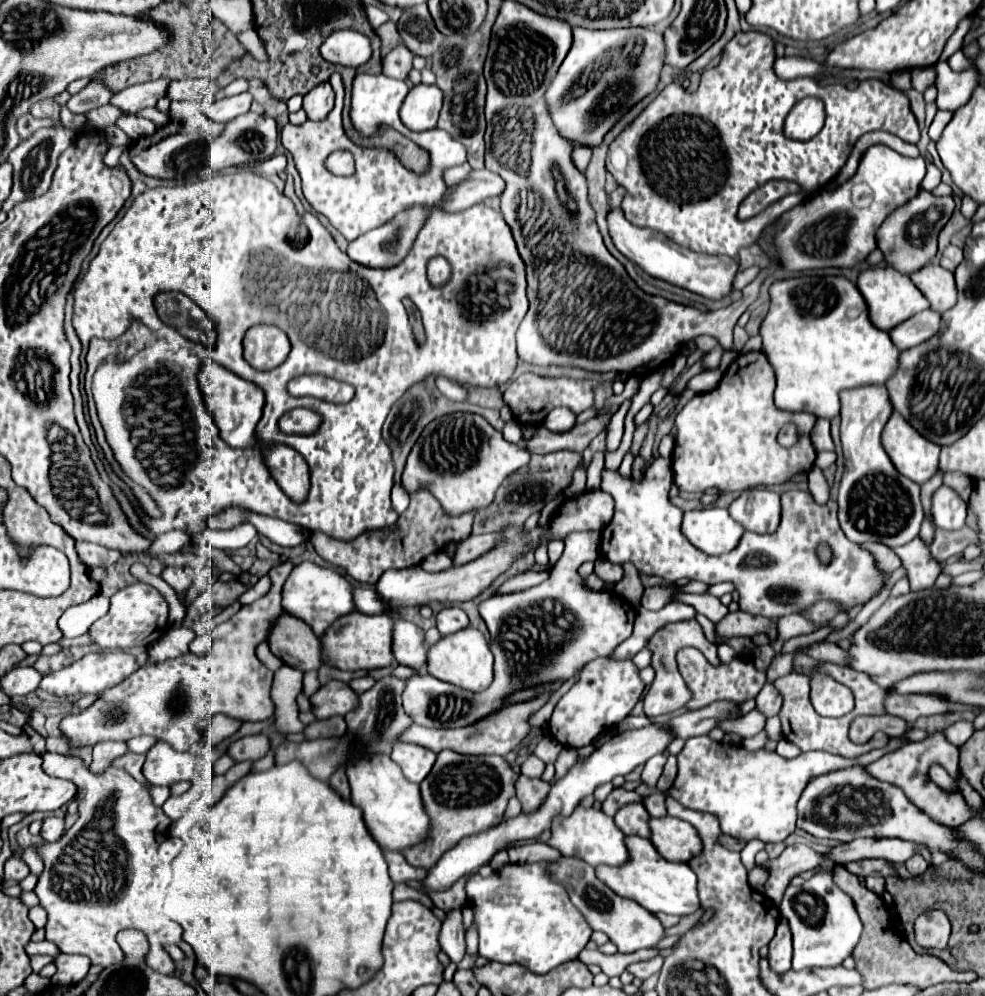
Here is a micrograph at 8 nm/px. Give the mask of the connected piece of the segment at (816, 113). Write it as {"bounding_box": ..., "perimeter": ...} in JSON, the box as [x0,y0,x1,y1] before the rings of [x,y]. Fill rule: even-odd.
{"bounding_box":[784,97,824,140],"perimeter":[[[808,97],[798,102],[788,114],[784,134],[794,140],[810,140],[822,130],[824,121],[823,102],[818,98]]]}

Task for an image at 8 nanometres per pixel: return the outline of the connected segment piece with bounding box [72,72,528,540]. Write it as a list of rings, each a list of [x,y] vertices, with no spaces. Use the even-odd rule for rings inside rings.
[[[334,72],[334,74],[330,76],[330,84],[332,84],[332,88],[334,88],[334,92],[336,92],[336,104],[334,104],[334,110],[332,110],[332,112],[330,112],[330,114],[328,114],[328,116],[326,116],[324,120],[318,120],[318,122],[314,122],[314,120],[306,120],[306,122],[304,122],[304,124],[300,124],[300,126],[294,126],[294,124],[290,124],[290,122],[288,122],[288,124],[286,124],[286,126],[282,128],[282,144],[284,144],[284,148],[286,148],[286,150],[290,150],[290,152],[292,152],[292,156],[294,156],[294,164],[296,164],[296,170],[300,172],[300,178],[302,178],[302,190],[304,190],[304,196],[306,196],[308,204],[310,204],[310,206],[312,206],[312,208],[314,208],[314,210],[316,210],[318,214],[324,214],[324,216],[326,216],[328,220],[332,220],[332,226],[334,226],[334,228],[338,228],[338,230],[340,230],[340,234],[347,234],[347,240],[350,239],[350,234],[348,236],[348,232],[368,232],[368,230],[376,228],[376,226],[382,226],[382,224],[390,222],[390,220],[392,220],[392,218],[394,218],[394,216],[396,216],[398,212],[402,212],[402,210],[408,210],[408,208],[412,208],[412,206],[420,206],[422,210],[430,212],[430,214],[426,216],[426,220],[424,220],[424,226],[420,228],[420,232],[418,232],[418,236],[416,236],[416,240],[414,240],[414,246],[412,246],[412,250],[408,252],[408,256],[406,256],[406,258],[404,258],[404,260],[402,260],[402,262],[400,262],[398,266],[392,266],[392,268],[366,268],[366,266],[354,268],[356,263],[353,262],[345,252],[341,251],[341,249],[337,246],[328,230],[326,230],[326,228],[324,228],[324,226],[320,224],[318,218],[313,214],[309,215],[309,213],[298,214],[298,212],[296,212],[296,208],[294,208],[294,202],[292,202],[292,200],[290,200],[288,196],[284,196],[282,192],[278,192],[278,188],[276,188],[276,186],[274,186],[274,184],[272,184],[270,180],[266,180],[266,178],[262,178],[262,176],[258,176],[258,174],[246,171],[244,166],[230,167],[220,172],[210,172],[210,170],[206,168],[206,174],[200,174],[200,178],[194,178],[192,182],[187,182],[187,184],[180,182],[180,185],[177,184],[174,186],[156,186],[156,188],[148,188],[148,190],[144,190],[144,192],[142,192],[142,194],[140,194],[140,196],[138,196],[138,198],[136,198],[136,200],[132,202],[132,206],[128,208],[128,212],[124,214],[124,218],[122,218],[122,220],[118,220],[118,224],[116,224],[116,226],[114,226],[114,230],[112,230],[112,232],[108,234],[108,238],[106,238],[106,240],[102,242],[102,246],[100,246],[100,252],[98,252],[98,256],[96,256],[96,258],[94,258],[94,260],[90,262],[88,274],[86,274],[86,276],[84,276],[84,278],[80,280],[80,284],[78,284],[76,292],[74,292],[74,316],[72,316],[72,326],[74,326],[76,334],[78,334],[78,338],[82,340],[82,346],[84,346],[84,350],[86,350],[86,346],[88,346],[88,342],[90,342],[92,338],[118,338],[118,336],[120,336],[120,334],[122,334],[122,332],[124,332],[124,330],[126,330],[126,328],[130,326],[130,322],[132,322],[132,320],[136,320],[136,318],[138,318],[140,322],[144,322],[144,324],[146,324],[146,326],[148,326],[148,328],[150,328],[150,330],[152,330],[152,332],[156,334],[156,342],[154,342],[152,346],[148,346],[146,350],[140,350],[138,354],[134,354],[134,356],[132,356],[130,360],[126,360],[126,362],[122,362],[122,364],[120,364],[120,362],[102,362],[102,364],[98,366],[98,370],[96,370],[96,374],[94,374],[94,382],[92,382],[92,394],[94,394],[94,402],[96,402],[98,418],[100,418],[100,424],[102,424],[102,428],[104,428],[104,432],[106,432],[106,440],[108,440],[108,444],[110,444],[110,448],[112,448],[112,452],[114,452],[114,458],[116,458],[116,462],[120,464],[120,468],[124,470],[124,474],[126,474],[126,476],[128,476],[128,478],[130,478],[132,482],[140,484],[140,486],[142,486],[142,488],[144,488],[144,490],[146,490],[146,492],[148,492],[148,494],[152,496],[152,500],[156,502],[156,506],[158,506],[158,508],[160,508],[160,512],[162,512],[162,518],[160,518],[160,520],[158,520],[158,524],[154,526],[154,536],[160,536],[160,534],[164,534],[164,532],[170,532],[170,530],[184,530],[184,532],[188,532],[188,536],[190,536],[190,538],[194,538],[196,534],[200,534],[202,530],[206,530],[206,528],[208,528],[208,518],[212,518],[212,516],[216,516],[216,514],[220,514],[220,512],[224,512],[224,510],[228,510],[228,508],[242,508],[242,510],[248,510],[248,512],[256,512],[256,514],[264,514],[264,516],[280,518],[280,520],[286,520],[286,522],[302,524],[302,526],[304,526],[304,528],[308,528],[310,532],[322,532],[322,534],[326,534],[326,536],[330,536],[330,538],[336,538],[336,540],[354,540],[354,538],[358,538],[360,534],[364,534],[364,532],[368,532],[368,530],[382,530],[382,528],[386,528],[386,526],[392,526],[392,524],[394,524],[394,522],[398,520],[398,514],[396,514],[396,512],[392,510],[392,506],[390,506],[390,490],[392,490],[392,484],[394,484],[394,482],[392,482],[392,476],[394,476],[394,464],[392,464],[390,448],[386,446],[386,442],[384,442],[384,440],[382,440],[382,436],[380,436],[382,424],[384,424],[384,420],[386,420],[386,416],[388,416],[388,412],[390,412],[392,404],[394,404],[394,402],[396,402],[396,400],[398,400],[398,398],[400,398],[400,396],[402,396],[402,394],[404,394],[404,392],[406,392],[408,388],[412,388],[414,384],[420,384],[420,382],[424,382],[424,380],[426,380],[428,376],[434,376],[434,378],[438,378],[438,376],[444,376],[444,378],[448,378],[448,380],[454,380],[454,382],[458,382],[458,384],[472,384],[472,386],[480,386],[480,388],[494,388],[494,386],[502,386],[502,384],[506,384],[506,382],[510,380],[510,376],[512,376],[514,368],[516,368],[516,362],[518,362],[518,356],[516,356],[516,330],[518,330],[518,326],[520,326],[520,322],[522,322],[522,318],[526,316],[526,310],[528,310],[528,300],[526,300],[526,266],[524,266],[524,260],[522,260],[522,258],[520,258],[520,254],[518,254],[518,248],[516,248],[516,242],[514,242],[512,230],[510,230],[510,226],[508,226],[508,224],[504,222],[504,218],[502,218],[502,212],[498,212],[498,210],[492,210],[492,208],[488,208],[486,204],[480,204],[480,206],[472,206],[472,208],[466,208],[466,210],[462,210],[462,212],[452,212],[452,214],[450,214],[448,210],[444,210],[444,208],[442,208],[442,200],[444,200],[444,194],[446,194],[446,190],[448,190],[448,186],[446,186],[446,182],[444,182],[444,170],[448,170],[450,166],[458,166],[458,164],[466,162],[466,148],[464,148],[462,144],[458,144],[458,140],[454,140],[454,138],[452,138],[452,136],[450,136],[448,132],[442,132],[440,128],[434,128],[434,130],[426,130],[426,132],[412,132],[412,130],[408,130],[408,128],[406,128],[406,126],[404,126],[404,124],[400,122],[400,116],[398,116],[398,112],[400,112],[400,106],[402,106],[402,102],[408,94],[408,90],[410,90],[406,82],[402,82],[402,80],[396,80],[396,78],[388,78],[388,76],[384,76],[384,74],[378,74],[378,76],[376,76],[376,74],[358,74],[358,76],[354,78],[354,88],[352,88],[350,111],[350,116],[352,124],[354,124],[354,128],[356,128],[356,130],[358,130],[360,134],[364,134],[364,136],[372,136],[372,134],[376,134],[376,132],[378,132],[378,128],[380,128],[382,124],[386,124],[386,126],[390,126],[390,128],[398,130],[400,134],[404,134],[406,138],[410,138],[412,142],[416,142],[416,144],[418,144],[420,148],[426,148],[426,150],[430,152],[430,170],[428,170],[426,174],[414,174],[412,170],[406,170],[406,168],[404,168],[404,166],[402,166],[402,164],[398,162],[397,157],[394,156],[394,153],[392,151],[370,147],[364,148],[361,146],[356,146],[356,144],[352,144],[352,142],[350,142],[350,138],[348,138],[348,136],[344,134],[344,128],[342,128],[342,100],[344,100],[344,84],[342,84],[342,78],[340,78],[340,74],[338,74],[338,72]],[[336,150],[348,150],[348,152],[352,152],[352,156],[354,156],[354,160],[356,160],[356,172],[354,172],[352,176],[334,176],[334,174],[332,174],[332,172],[330,172],[330,170],[326,168],[326,158],[328,158],[328,154],[332,154],[332,152],[336,152]],[[300,224],[304,224],[304,226],[307,228],[308,235],[306,238],[298,239],[296,246],[296,244],[294,244],[294,241],[296,240],[296,234],[298,234],[298,228],[300,228]],[[434,256],[442,256],[442,258],[446,258],[446,260],[448,260],[448,264],[450,264],[450,268],[452,268],[450,280],[448,280],[448,282],[446,282],[444,286],[432,286],[432,284],[430,284],[430,280],[426,278],[426,264],[428,264],[428,262],[430,262],[430,258],[434,258]],[[266,260],[288,260],[288,264],[292,266],[292,270],[290,270],[292,274],[290,274],[290,276],[286,274],[286,280],[282,280],[282,286],[292,286],[292,288],[296,286],[296,292],[294,292],[292,296],[286,296],[286,302],[284,302],[284,304],[282,304],[280,300],[276,300],[276,298],[274,298],[274,300],[268,300],[268,298],[264,298],[264,296],[262,296],[262,282],[264,282],[264,280],[256,278],[257,274],[253,274],[252,267],[255,267],[255,265],[257,265],[258,267],[258,264],[266,264]],[[490,264],[510,264],[510,266],[514,268],[514,288],[512,288],[512,290],[510,290],[510,288],[508,288],[508,290],[504,290],[504,292],[506,292],[506,296],[504,296],[502,292],[498,294],[498,292],[496,292],[494,288],[488,288],[488,284],[484,284],[484,274],[482,274],[482,284],[476,284],[476,286],[474,286],[474,288],[476,288],[476,292],[474,292],[474,294],[476,294],[476,302],[482,302],[482,308],[494,308],[494,306],[496,306],[496,308],[504,308],[504,304],[506,304],[506,300],[508,300],[508,292],[510,292],[510,308],[506,308],[506,312],[490,312],[490,314],[488,314],[488,316],[486,316],[484,320],[472,322],[472,320],[468,320],[468,314],[466,314],[466,312],[462,310],[462,306],[464,306],[464,292],[466,292],[466,280],[468,280],[468,278],[470,278],[470,276],[472,276],[474,272],[482,272],[482,268],[486,268],[486,266],[490,266]],[[321,283],[322,286],[326,288],[326,292],[330,292],[330,294],[328,294],[328,304],[326,304],[326,300],[310,300],[310,302],[308,302],[308,308],[306,308],[306,306],[302,306],[302,310],[300,310],[300,312],[296,310],[296,320],[294,320],[294,318],[290,318],[290,316],[288,316],[286,312],[280,312],[280,310],[278,310],[278,304],[282,304],[282,306],[290,306],[290,304],[294,304],[294,302],[298,300],[298,296],[300,296],[300,298],[302,298],[302,296],[308,296],[308,292],[312,292],[312,296],[314,296],[314,294],[316,294],[316,288],[318,288],[318,286],[321,286]],[[164,290],[174,290],[186,294],[188,297],[194,300],[196,304],[198,304],[198,306],[200,306],[202,310],[206,312],[206,314],[208,314],[211,320],[214,320],[214,326],[216,326],[215,329],[218,333],[216,346],[214,348],[207,348],[201,343],[194,342],[182,336],[177,329],[172,328],[170,326],[166,326],[166,324],[164,324],[164,322],[162,322],[162,320],[160,320],[160,318],[156,316],[156,308],[154,308],[154,302],[152,302],[152,298],[156,296],[156,292],[164,292]],[[490,292],[492,292],[492,294],[498,294],[498,302],[494,302],[494,300],[490,300],[490,298],[488,298],[488,294],[490,294]],[[404,296],[408,296],[408,298],[410,298],[410,300],[412,300],[412,302],[414,302],[414,304],[416,304],[416,306],[420,308],[420,314],[422,314],[422,322],[424,322],[424,332],[426,332],[426,340],[424,340],[424,342],[418,342],[418,340],[416,340],[416,336],[412,334],[412,328],[410,328],[408,324],[406,324],[406,326],[400,326],[400,314],[398,314],[398,304],[400,304],[400,300],[402,300]],[[256,324],[274,324],[274,326],[282,328],[282,330],[284,330],[284,332],[288,334],[288,338],[290,338],[292,350],[290,350],[290,354],[288,354],[286,362],[284,362],[284,364],[280,364],[278,368],[274,368],[272,372],[258,372],[258,370],[250,368],[250,366],[246,364],[246,360],[242,358],[242,336],[244,336],[244,332],[246,332],[246,330],[248,330],[250,326],[256,326]],[[206,358],[212,358],[212,360],[214,360],[214,362],[218,362],[220,366],[228,368],[230,372],[238,374],[238,376],[240,376],[240,378],[244,378],[244,380],[250,380],[250,382],[254,382],[256,386],[260,386],[260,388],[264,390],[264,396],[266,396],[266,406],[264,406],[264,414],[262,414],[262,418],[260,418],[260,424],[258,424],[258,432],[256,432],[256,434],[258,434],[258,438],[260,438],[262,442],[280,442],[280,444],[288,444],[288,446],[292,446],[292,448],[294,448],[296,452],[300,452],[300,454],[302,454],[302,456],[306,458],[306,464],[308,464],[308,468],[310,468],[310,494],[306,496],[306,500],[304,500],[304,502],[294,502],[292,498],[288,498],[288,496],[286,496],[286,494],[284,494],[284,492],[280,490],[280,486],[278,486],[278,484],[276,484],[276,482],[272,480],[272,476],[270,476],[268,468],[264,466],[264,462],[262,462],[262,456],[260,456],[260,452],[258,452],[258,450],[234,450],[234,448],[230,448],[230,446],[228,446],[226,442],[222,442],[222,440],[220,440],[220,434],[218,434],[218,426],[216,426],[216,422],[214,422],[212,414],[210,414],[210,412],[206,410],[206,404],[204,404],[204,396],[202,396],[202,390],[200,390],[200,382],[198,382],[198,372],[200,372],[200,366],[204,364],[204,360],[206,360]],[[302,374],[324,374],[324,376],[330,376],[330,378],[336,378],[336,380],[348,382],[348,384],[352,384],[352,386],[356,388],[356,396],[354,396],[354,400],[350,400],[348,404],[332,404],[332,402],[322,402],[322,400],[318,400],[318,398],[294,398],[294,396],[286,394],[286,382],[288,382],[288,380],[292,380],[292,378],[296,378],[296,376],[302,376]],[[300,406],[304,406],[304,408],[314,408],[314,410],[316,410],[316,412],[318,412],[318,414],[322,416],[322,424],[320,424],[318,432],[316,432],[316,434],[312,434],[312,436],[298,436],[298,434],[288,434],[288,436],[286,436],[286,434],[284,434],[284,432],[282,432],[282,430],[278,428],[278,420],[280,420],[280,416],[282,416],[284,412],[288,412],[290,408],[300,408]]]

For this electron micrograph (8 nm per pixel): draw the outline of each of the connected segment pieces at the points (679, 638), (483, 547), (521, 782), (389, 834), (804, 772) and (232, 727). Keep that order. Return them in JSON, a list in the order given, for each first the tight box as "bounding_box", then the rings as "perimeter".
[{"bounding_box":[644,620,720,718],"perimeter":[[[696,620],[674,622],[674,624],[666,624],[664,628],[660,628],[660,630],[652,636],[652,640],[650,640],[650,644],[648,644],[648,648],[652,650],[652,666],[654,666],[654,670],[656,670],[656,678],[654,678],[652,686],[648,688],[648,692],[646,692],[646,696],[644,696],[644,714],[646,714],[648,718],[676,712],[676,710],[680,710],[680,708],[686,704],[686,700],[690,700],[690,690],[686,688],[686,684],[684,684],[680,672],[676,670],[676,652],[678,652],[680,648],[684,648],[684,646],[694,646],[694,648],[698,648],[698,650],[706,656],[706,660],[708,660],[710,664],[714,664],[714,666],[720,664],[718,654],[716,654],[716,646],[706,640],[704,632],[702,632],[702,626],[700,626]]]},{"bounding_box":[454,532,502,566],"perimeter":[[[498,532],[480,534],[480,536],[468,536],[466,540],[462,540],[458,544],[454,564],[458,566],[458,564],[466,564],[466,562],[472,562],[472,560],[480,558],[484,552],[490,552],[500,540],[502,540],[502,536]]]},{"bounding_box":[516,774,550,812],"perimeter":[[[520,774],[516,780],[516,796],[522,802],[524,812],[534,810],[536,804],[542,804],[548,790],[550,790],[550,782],[544,782],[542,778],[528,778]]]},{"bounding_box":[346,756,430,852],"perimeter":[[[370,756],[370,760],[354,764],[354,768],[350,768],[346,774],[352,790],[350,802],[362,808],[368,832],[384,850],[402,852],[428,838],[430,818],[420,798],[420,786],[410,784],[390,756]]]},{"bounding_box":[668,728,926,842],"perimeter":[[[910,728],[904,736],[890,738],[886,746],[858,758],[844,758],[830,752],[802,752],[792,760],[764,748],[748,752],[742,746],[714,742],[708,736],[688,738],[678,754],[678,776],[668,794],[690,810],[716,814],[722,832],[728,836],[746,842],[752,838],[762,842],[782,842],[796,830],[796,802],[812,778],[852,766],[864,768],[884,754],[898,750],[906,742],[918,742],[922,738],[926,738],[924,730]]]},{"bounding_box":[206,714,242,744],"perimeter":[[[216,714],[206,730],[206,740],[210,744],[218,744],[220,740],[232,736],[238,728],[242,726],[240,720],[234,720],[234,718],[224,718],[224,714]]]}]

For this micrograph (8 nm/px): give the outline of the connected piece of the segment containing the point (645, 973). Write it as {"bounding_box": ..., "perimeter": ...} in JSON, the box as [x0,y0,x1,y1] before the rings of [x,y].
{"bounding_box":[627,955,664,980],"perimeter":[[[658,955],[656,958],[649,961],[632,963],[627,967],[627,971],[632,973],[635,977],[645,980],[651,975],[659,973],[663,962],[664,958]]]}

